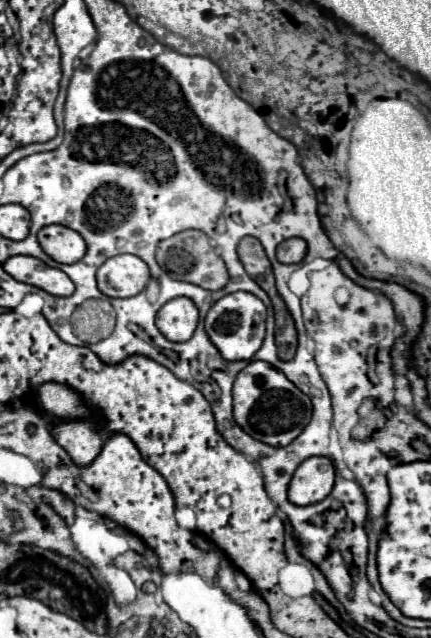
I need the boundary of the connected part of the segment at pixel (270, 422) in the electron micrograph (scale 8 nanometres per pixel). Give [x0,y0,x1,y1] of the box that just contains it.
[233,362,311,444]

